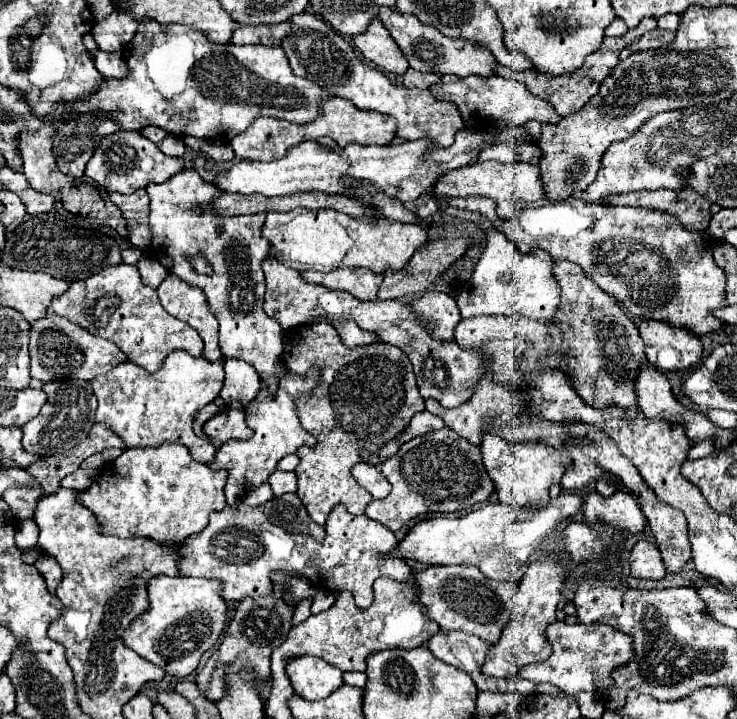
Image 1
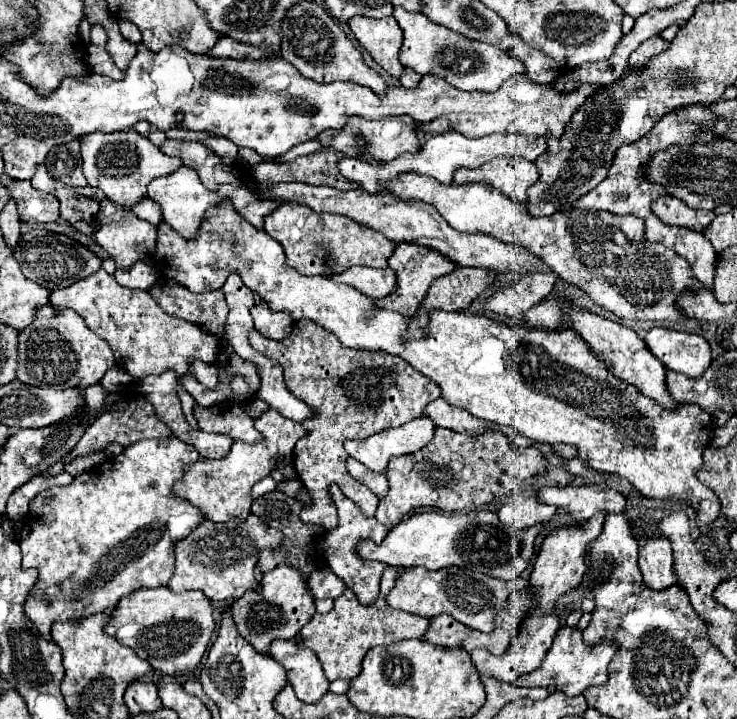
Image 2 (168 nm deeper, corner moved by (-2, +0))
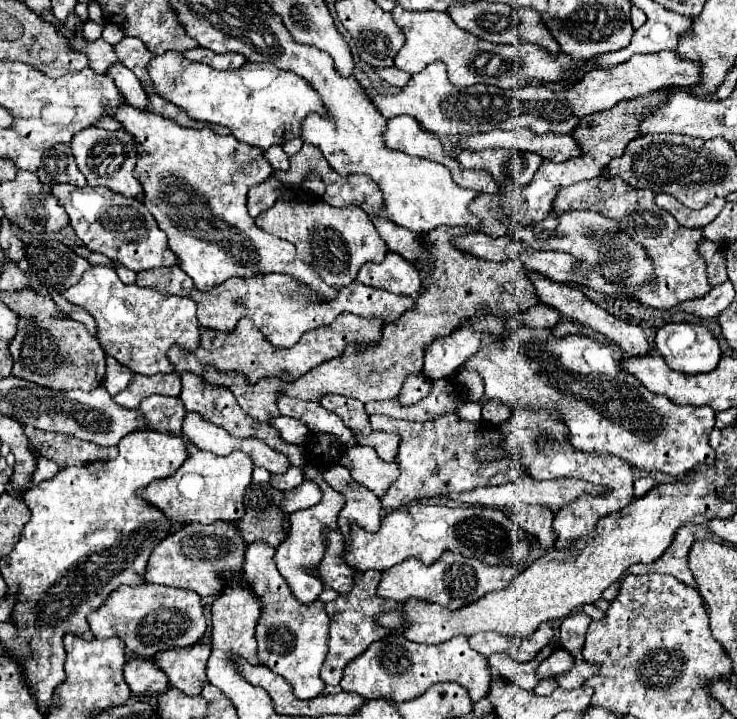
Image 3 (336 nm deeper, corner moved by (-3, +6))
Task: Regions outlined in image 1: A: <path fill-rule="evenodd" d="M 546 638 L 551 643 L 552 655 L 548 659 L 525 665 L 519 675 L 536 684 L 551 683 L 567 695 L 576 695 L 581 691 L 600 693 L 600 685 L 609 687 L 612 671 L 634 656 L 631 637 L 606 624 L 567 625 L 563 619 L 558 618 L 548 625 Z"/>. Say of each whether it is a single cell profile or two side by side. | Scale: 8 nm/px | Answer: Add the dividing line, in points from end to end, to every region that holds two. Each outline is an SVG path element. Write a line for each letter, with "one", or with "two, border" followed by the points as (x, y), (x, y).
A: one

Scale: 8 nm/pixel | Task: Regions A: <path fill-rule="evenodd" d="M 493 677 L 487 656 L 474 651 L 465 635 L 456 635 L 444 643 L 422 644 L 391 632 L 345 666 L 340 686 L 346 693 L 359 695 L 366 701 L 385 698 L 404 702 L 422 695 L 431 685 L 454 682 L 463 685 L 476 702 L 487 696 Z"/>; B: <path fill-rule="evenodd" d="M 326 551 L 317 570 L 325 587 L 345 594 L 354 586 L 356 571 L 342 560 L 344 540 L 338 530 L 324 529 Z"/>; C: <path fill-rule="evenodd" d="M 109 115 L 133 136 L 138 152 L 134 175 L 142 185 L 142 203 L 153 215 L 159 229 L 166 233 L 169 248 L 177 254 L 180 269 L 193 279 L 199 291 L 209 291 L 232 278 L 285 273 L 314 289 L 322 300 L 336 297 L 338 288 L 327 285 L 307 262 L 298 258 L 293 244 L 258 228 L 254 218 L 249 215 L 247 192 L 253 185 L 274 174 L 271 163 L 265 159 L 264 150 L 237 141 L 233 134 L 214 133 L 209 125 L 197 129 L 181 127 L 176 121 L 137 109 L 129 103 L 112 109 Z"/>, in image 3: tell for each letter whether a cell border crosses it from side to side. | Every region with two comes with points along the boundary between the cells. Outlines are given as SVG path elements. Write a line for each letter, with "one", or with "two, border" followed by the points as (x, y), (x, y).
A: one
B: one
C: one

